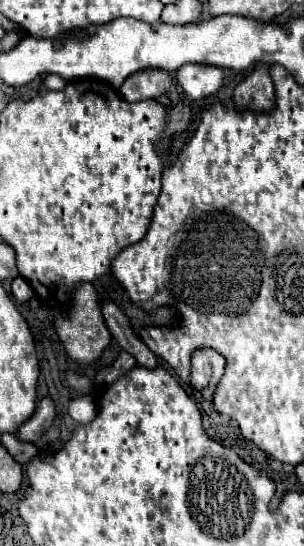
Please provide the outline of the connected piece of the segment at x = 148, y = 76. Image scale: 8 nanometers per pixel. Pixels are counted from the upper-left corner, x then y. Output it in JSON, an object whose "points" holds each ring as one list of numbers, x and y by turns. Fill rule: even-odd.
{"points":[[143,70,139,74,129,76,121,86,121,96,129,102,147,100,147,98,159,98,161,94,169,92,173,84,171,74,165,74,161,70]]}

